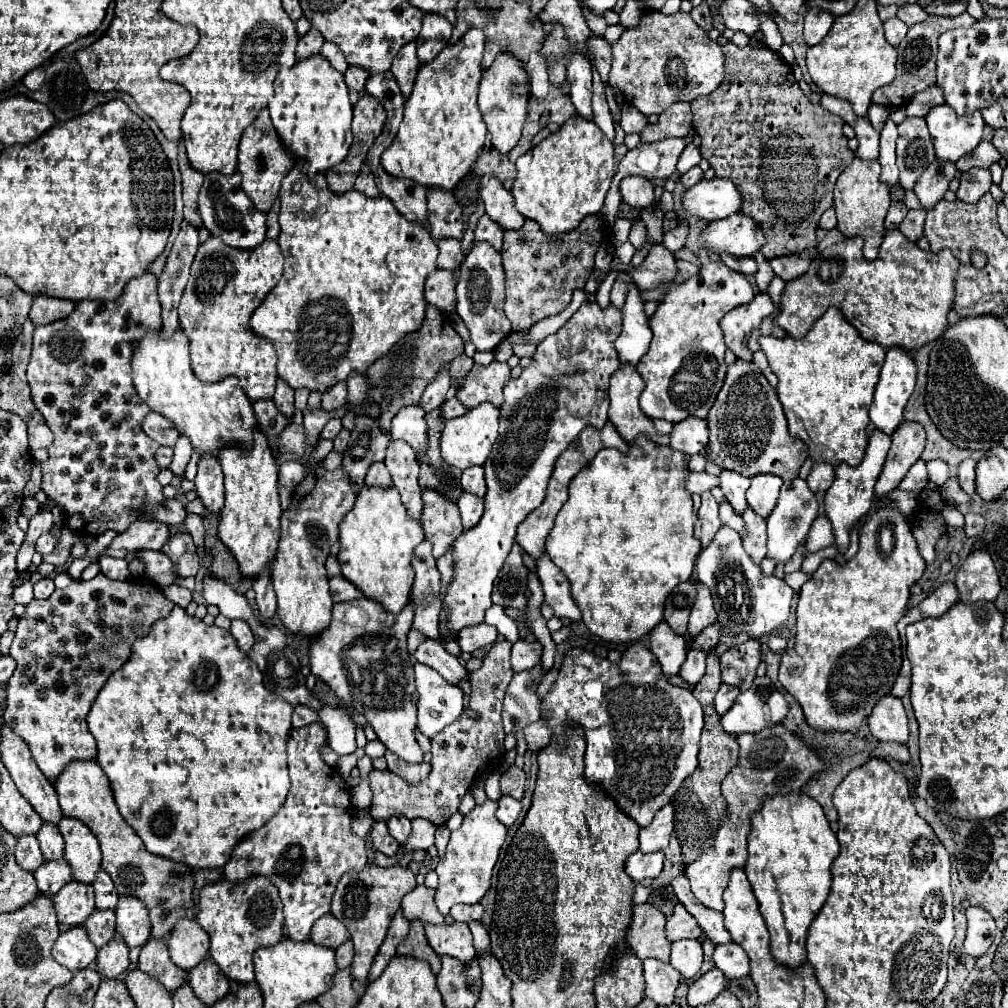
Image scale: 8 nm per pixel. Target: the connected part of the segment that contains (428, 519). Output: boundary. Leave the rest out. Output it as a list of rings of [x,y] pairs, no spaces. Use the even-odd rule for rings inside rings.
[[[422,488],[422,528],[426,540],[434,548],[434,558],[440,558],[462,534],[462,522],[456,502],[448,500],[434,488]]]

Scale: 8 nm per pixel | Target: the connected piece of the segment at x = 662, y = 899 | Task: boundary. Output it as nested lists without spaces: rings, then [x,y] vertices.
[[[670,886],[652,890],[652,894],[650,894],[650,898],[648,898],[648,904],[656,906],[664,916],[670,916],[670,914],[672,914],[672,908],[674,908],[676,902],[678,902],[678,898],[676,898],[676,894],[672,892]]]

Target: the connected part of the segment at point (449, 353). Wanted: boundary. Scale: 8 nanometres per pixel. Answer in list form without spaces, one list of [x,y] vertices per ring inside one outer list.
[[[428,304],[422,326],[416,332],[406,334],[384,358],[376,360],[368,368],[368,378],[374,384],[372,400],[378,402],[382,408],[382,416],[378,418],[382,430],[386,432],[390,430],[390,420],[398,414],[400,408],[418,404],[424,386],[434,378],[438,368],[446,362],[452,362],[462,352],[464,352],[464,342],[456,334],[450,318],[436,306]]]

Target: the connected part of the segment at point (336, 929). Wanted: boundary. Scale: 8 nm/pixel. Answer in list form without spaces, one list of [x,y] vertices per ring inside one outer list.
[[[326,914],[322,918],[318,918],[318,922],[314,922],[312,930],[310,930],[310,940],[326,946],[326,948],[338,948],[340,944],[344,944],[350,938],[348,930],[342,926],[340,920],[336,920],[332,914]]]

